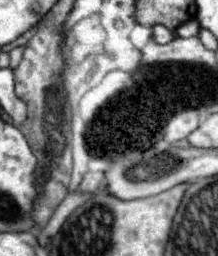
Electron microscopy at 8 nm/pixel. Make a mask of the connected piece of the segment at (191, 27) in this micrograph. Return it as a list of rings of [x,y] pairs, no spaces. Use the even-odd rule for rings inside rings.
[[[192,19],[192,21],[182,23],[182,25],[176,29],[176,35],[178,35],[178,37],[194,37],[194,35],[198,35],[198,29],[200,29],[198,21]]]

